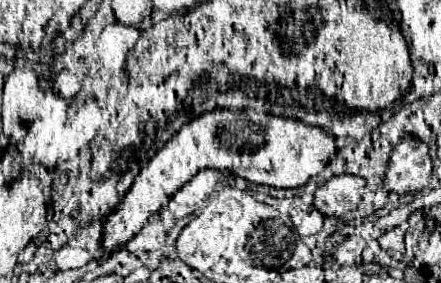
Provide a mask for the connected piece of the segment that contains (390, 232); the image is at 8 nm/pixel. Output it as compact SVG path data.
M396 226L396 228L388 228L382 236L380 242L384 244L384 248L388 248L392 252L392 258L400 258L400 254L404 252L404 228Z

